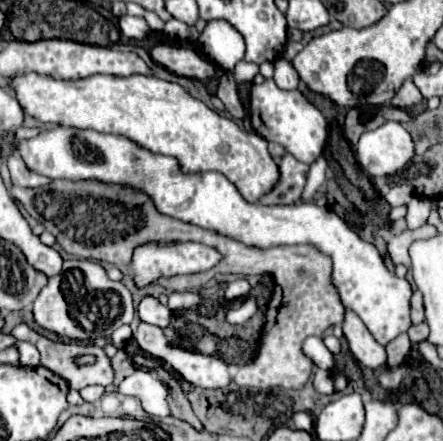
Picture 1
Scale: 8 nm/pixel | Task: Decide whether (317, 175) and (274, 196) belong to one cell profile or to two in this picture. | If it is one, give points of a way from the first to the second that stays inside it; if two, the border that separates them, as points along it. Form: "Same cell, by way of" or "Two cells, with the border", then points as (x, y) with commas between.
Two cells, with the border (302, 200), (301, 197), (304, 188), (307, 184), (309, 166)

